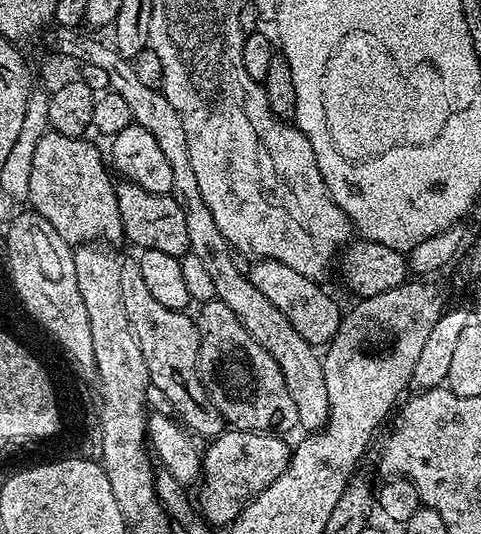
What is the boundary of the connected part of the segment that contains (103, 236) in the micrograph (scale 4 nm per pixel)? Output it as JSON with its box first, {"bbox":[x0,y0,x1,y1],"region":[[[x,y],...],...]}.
{"bbox":[28,132,124,244],"region":[[[49,132],[42,136],[42,140],[38,140],[38,148],[34,148],[34,164],[30,168],[30,192],[28,193],[28,202],[31,209],[46,218],[50,222],[51,227],[58,232],[62,239],[71,244],[112,244],[108,242],[121,241],[124,238],[124,229],[122,228],[122,216],[118,216],[118,198],[116,196],[116,185],[113,175],[110,173],[109,163],[100,155],[100,150],[94,143],[88,142],[87,137],[71,138],[70,136],[62,136],[55,132]]]}

